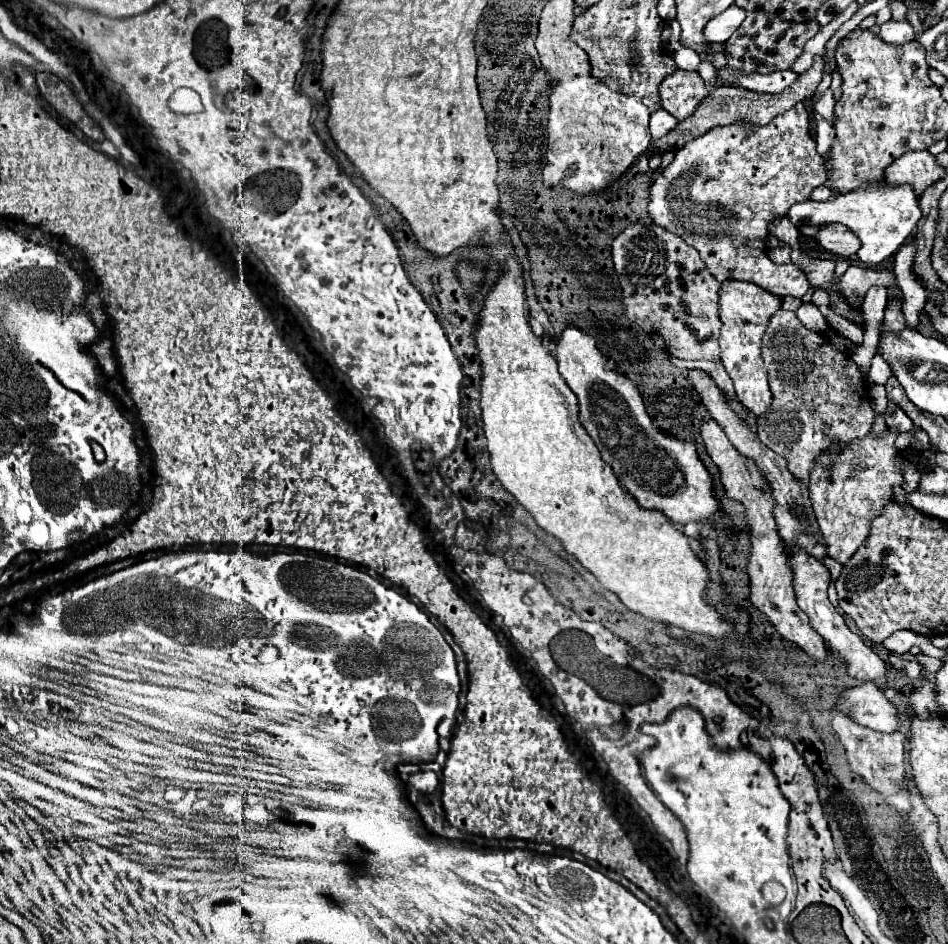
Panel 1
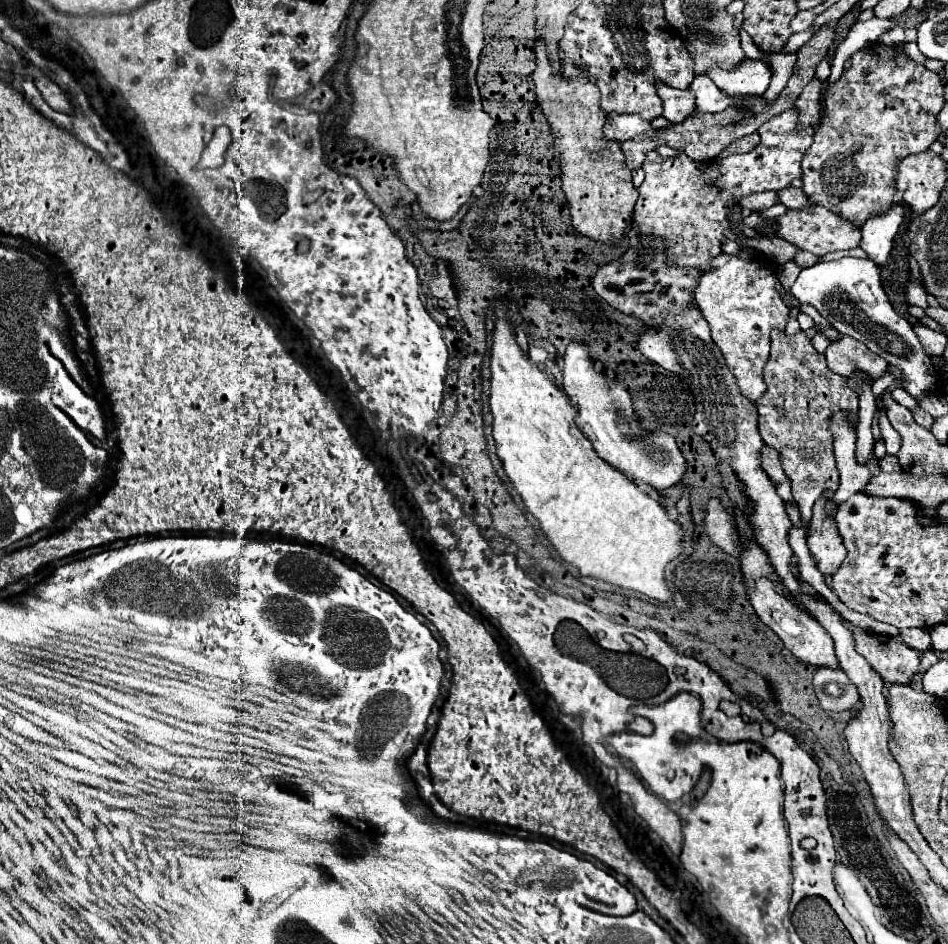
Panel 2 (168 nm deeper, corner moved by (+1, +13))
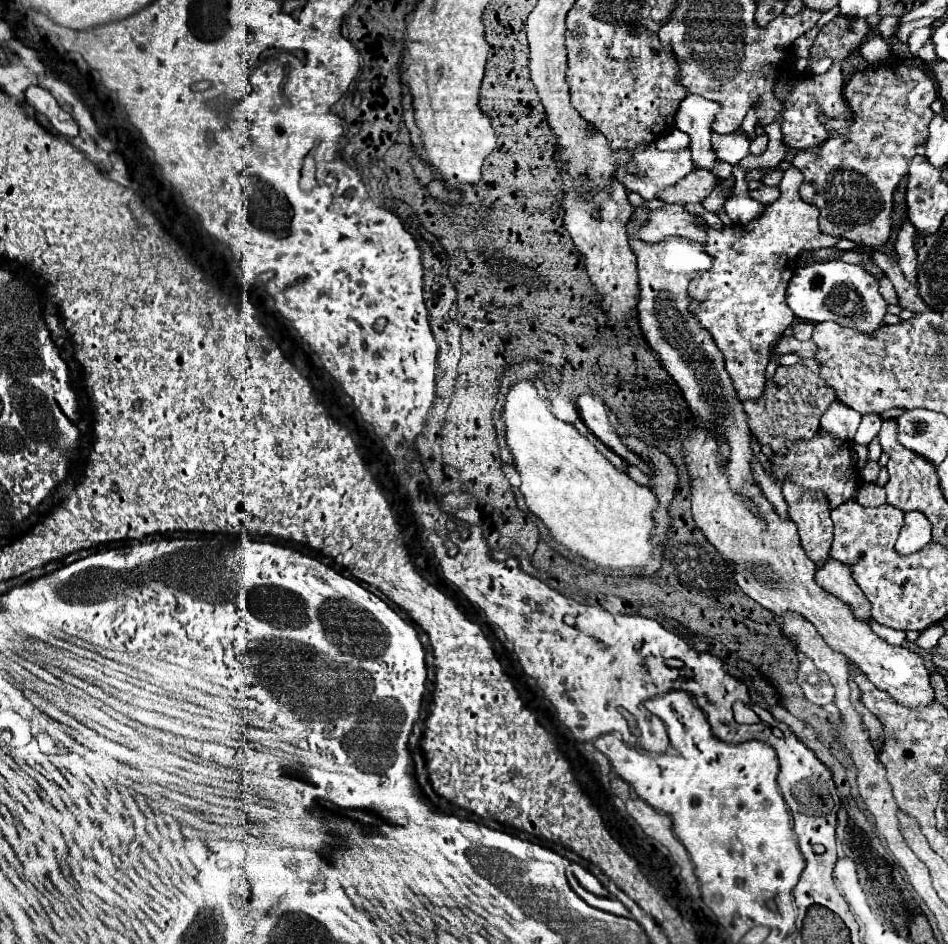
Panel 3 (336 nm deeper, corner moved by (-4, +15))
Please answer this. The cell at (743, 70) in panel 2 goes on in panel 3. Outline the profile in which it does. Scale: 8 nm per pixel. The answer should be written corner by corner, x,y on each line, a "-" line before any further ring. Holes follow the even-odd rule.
753,107
748,111
748,115
746,115
741,125
741,128
747,133
750,141
757,137
757,134
754,131
756,121
756,107

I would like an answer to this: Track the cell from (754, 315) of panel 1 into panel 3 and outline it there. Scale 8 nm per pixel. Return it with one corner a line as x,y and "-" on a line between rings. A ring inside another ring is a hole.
796,167
786,169
778,185
778,201
766,205
766,211
750,223
732,223
714,229
706,221
698,223
698,215
688,213
686,203
674,203
650,211
644,221
646,225
636,231
636,239
650,245
672,235
698,241
712,257
712,267
688,287
688,311
722,351
726,371
740,401
764,393
764,369
770,363
770,347
776,345
774,341
778,341
794,321
794,313
786,303
786,285
794,275
796,255
804,249
832,247
838,243
838,239
820,233
818,207
800,199
800,183
802,173

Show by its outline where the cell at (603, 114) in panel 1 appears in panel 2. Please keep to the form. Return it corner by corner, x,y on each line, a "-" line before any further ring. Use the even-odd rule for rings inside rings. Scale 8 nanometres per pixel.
613,113
607,115
607,121
603,125
603,137
605,141
613,143
625,143
627,139
633,139
635,135
641,133
653,134
655,129
641,119
637,113

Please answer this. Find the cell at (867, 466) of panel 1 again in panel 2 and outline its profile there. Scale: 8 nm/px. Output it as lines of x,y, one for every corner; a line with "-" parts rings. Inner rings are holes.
833,497
819,499
813,507
811,525
807,529
809,551
817,559
823,575
831,575
847,555
843,539
837,531
835,509
837,509
837,503
833,501

